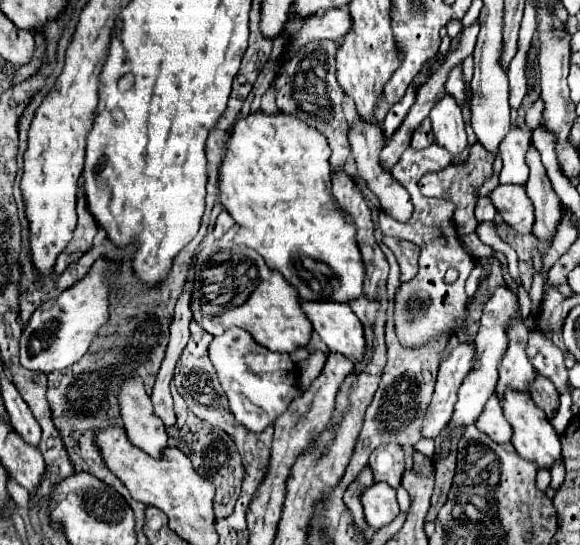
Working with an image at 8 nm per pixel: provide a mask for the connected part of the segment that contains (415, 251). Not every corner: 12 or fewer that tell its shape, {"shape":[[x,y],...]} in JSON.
{"shape":[[382,239],[400,263],[400,279],[418,273],[420,247],[412,241]]}

